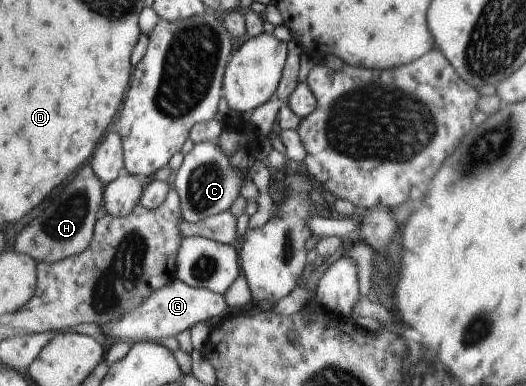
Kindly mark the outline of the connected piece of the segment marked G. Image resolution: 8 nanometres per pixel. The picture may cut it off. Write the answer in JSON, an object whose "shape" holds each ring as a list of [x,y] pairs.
{"shape":[[[178,278],[171,281],[165,288],[157,289],[148,300],[143,301],[137,309],[133,307],[129,313],[125,313],[121,319],[113,321],[113,323],[103,323],[98,325],[105,335],[109,335],[111,339],[118,341],[153,341],[160,342],[167,337],[179,335],[185,329],[190,330],[195,323],[205,321],[214,317],[220,319],[230,311],[224,295],[219,295],[211,289],[201,289],[186,285]]]}

